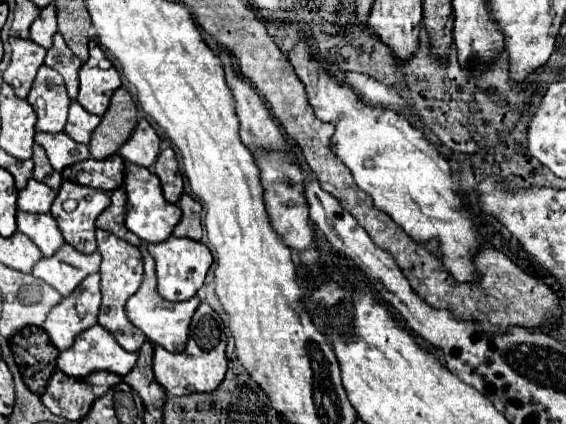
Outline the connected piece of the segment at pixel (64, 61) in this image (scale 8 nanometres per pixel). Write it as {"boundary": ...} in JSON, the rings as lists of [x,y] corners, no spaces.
{"boundary":[[[56,32],[54,42],[52,42],[52,48],[48,50],[44,64],[62,74],[62,78],[64,78],[64,82],[66,82],[68,96],[70,96],[72,100],[76,100],[76,96],[78,96],[78,68],[82,66],[82,62],[80,62],[78,58],[74,60],[74,54],[72,54],[70,48],[66,46],[62,34]]]}

